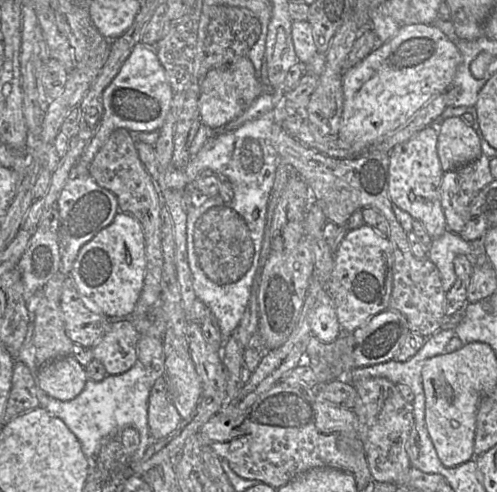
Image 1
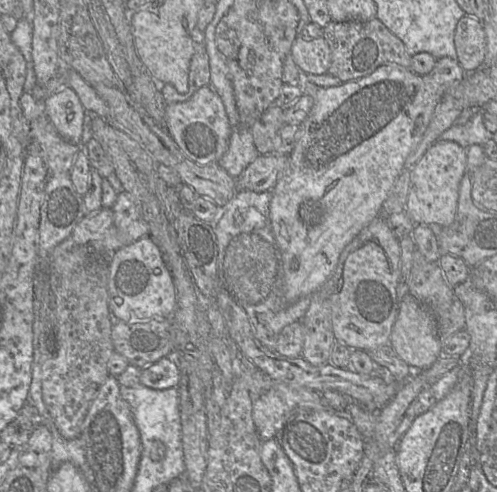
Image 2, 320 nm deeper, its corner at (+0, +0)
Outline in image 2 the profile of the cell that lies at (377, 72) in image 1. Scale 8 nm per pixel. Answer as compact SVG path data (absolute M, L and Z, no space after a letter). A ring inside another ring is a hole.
M449 57L436 59L434 69L425 75L419 75L397 64L387 64L377 68L371 75L358 80L341 83L335 87L320 87L307 81L302 82L304 92L314 99L314 105L305 121L300 125L300 139L289 155L289 162L282 176L272 190L270 204L270 220L273 235L282 254L283 279L285 285L285 298L293 303L302 297L310 297L315 293L334 272L343 249L372 221L381 217L381 208L389 192L399 177L408 156L421 142L432 118L432 115L450 88L460 84L466 76L466 71L458 60Z

